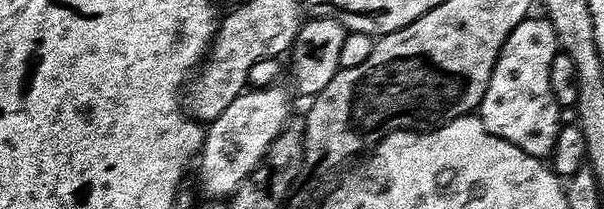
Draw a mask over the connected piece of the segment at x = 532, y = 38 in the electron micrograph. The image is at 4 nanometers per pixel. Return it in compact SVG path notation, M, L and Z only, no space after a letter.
M522 20L499 51L489 86L477 109L479 119L489 131L505 138L505 142L513 142L513 146L530 156L550 157L561 127L561 105L555 100L553 86L549 86L549 66L553 66L558 51L559 39L550 20Z

